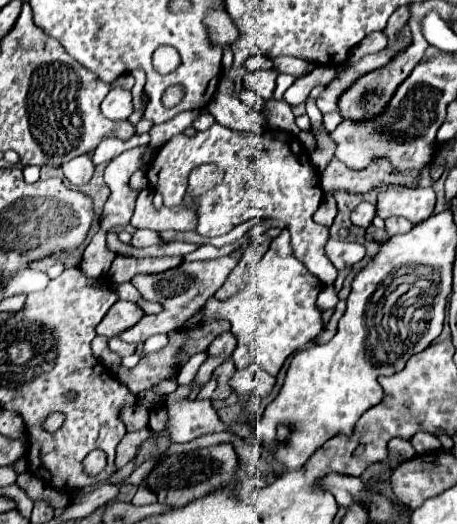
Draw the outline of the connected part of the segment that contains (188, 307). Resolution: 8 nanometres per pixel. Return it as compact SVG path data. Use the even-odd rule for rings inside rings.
M241 250L231 252L229 256L215 258L215 260L195 260L195 262L183 262L175 270L163 272L163 274L139 274L131 282L141 292L141 296L149 302L159 302L163 306L162 313L143 317L135 326L119 334L119 338L127 343L145 342L149 337L168 333L181 326L185 326L197 312L201 312L207 304L207 300L225 284L231 270L237 266L241 258Z

